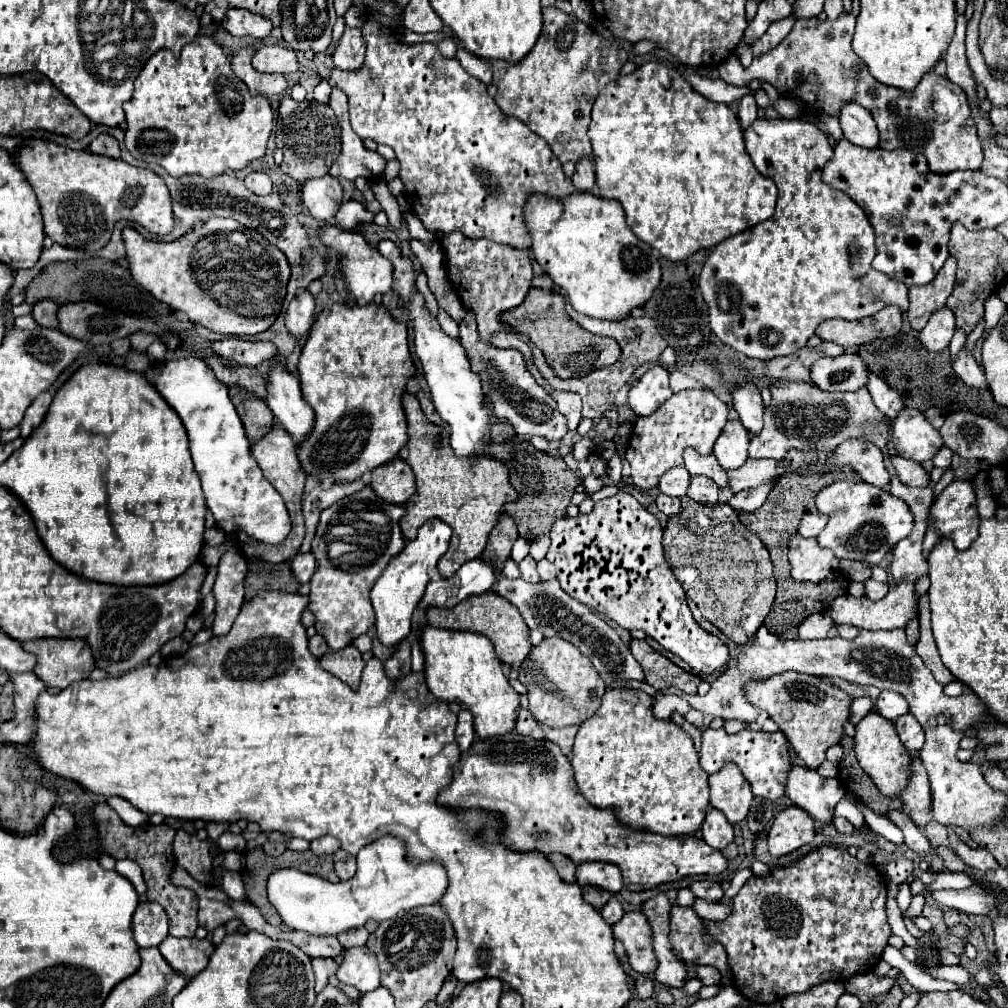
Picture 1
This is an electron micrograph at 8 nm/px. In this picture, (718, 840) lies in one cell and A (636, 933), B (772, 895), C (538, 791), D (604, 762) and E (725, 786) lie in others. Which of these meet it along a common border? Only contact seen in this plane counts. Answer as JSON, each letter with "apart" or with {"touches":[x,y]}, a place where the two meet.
{"A":"apart","B":"apart","C":{"touches":[710,845]},"D":{"touches":[704,817]},"E":{"touches":[723,813]}}

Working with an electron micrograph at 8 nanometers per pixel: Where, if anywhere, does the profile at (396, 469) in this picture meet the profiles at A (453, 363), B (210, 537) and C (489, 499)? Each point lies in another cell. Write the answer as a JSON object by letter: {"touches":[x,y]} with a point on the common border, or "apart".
{"A":"apart","B":"apart","C":{"touches":[413,475]}}

